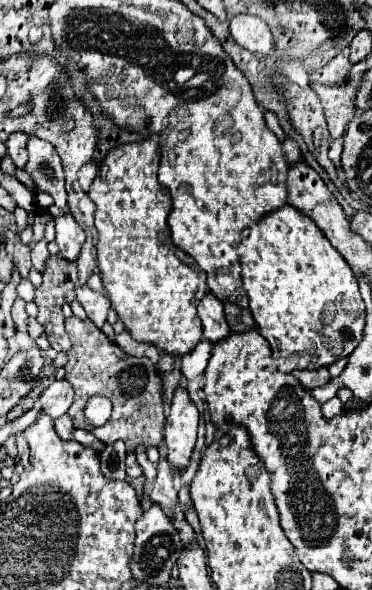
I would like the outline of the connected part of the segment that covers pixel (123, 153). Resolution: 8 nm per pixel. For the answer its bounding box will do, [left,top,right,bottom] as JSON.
[87,137,207,357]

